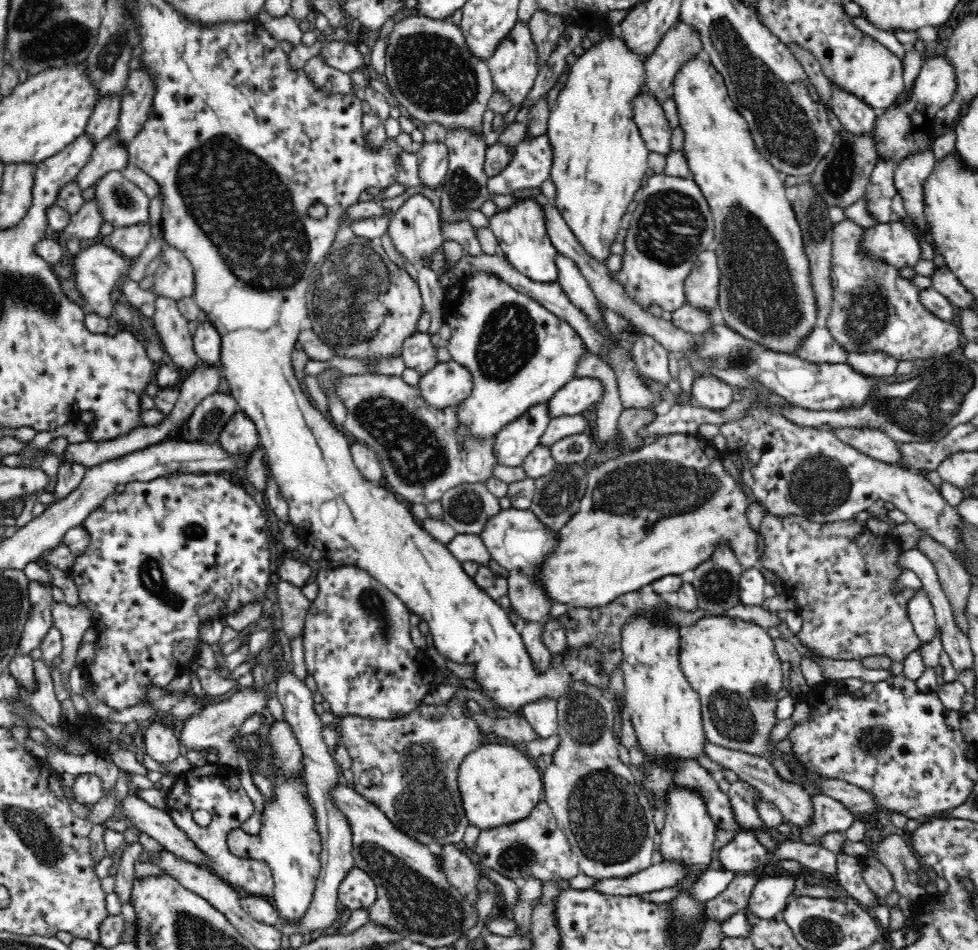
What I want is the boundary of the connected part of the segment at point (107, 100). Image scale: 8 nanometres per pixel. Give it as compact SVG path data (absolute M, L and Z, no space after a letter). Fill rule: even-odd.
M104 97L96 103L84 130L84 133L90 137L92 145L96 146L109 134L114 133L119 112L120 98L118 97Z

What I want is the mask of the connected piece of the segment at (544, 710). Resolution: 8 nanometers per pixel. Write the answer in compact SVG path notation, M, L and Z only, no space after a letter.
M542 696L523 707L521 714L535 730L539 739L544 740L557 734L560 727L557 718L557 703L558 701L554 698Z

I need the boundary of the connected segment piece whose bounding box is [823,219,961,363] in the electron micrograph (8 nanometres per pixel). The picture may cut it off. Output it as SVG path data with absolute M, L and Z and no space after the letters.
M844 219L834 225L832 236L832 289L834 306L823 320L834 340L849 353L880 351L897 362L943 357L959 346L959 326L932 315L920 303L920 289L898 276L898 269L867 258L861 252L865 230Z

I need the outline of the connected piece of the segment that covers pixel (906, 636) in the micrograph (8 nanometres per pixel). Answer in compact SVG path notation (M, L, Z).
M767 514L761 523L761 531L764 536L764 557L763 565L769 568L775 574L779 574L781 578L782 589L790 597L794 598L797 606L796 610L803 618L802 630L797 634L802 644L811 648L818 656L830 658L832 660L857 660L866 658L866 656L888 656L893 663L904 662L905 658L912 652L918 650L921 646L920 639L913 629L912 621L909 619L908 611L906 610L906 602L914 596L914 589L904 587L900 591L894 590L896 582L899 580L900 567L896 565L896 558L902 551L900 545L895 542L892 537L877 537L867 525L861 526L860 524L852 521L838 521L831 523L818 523L810 522L808 519L790 515L786 517L776 517Z

